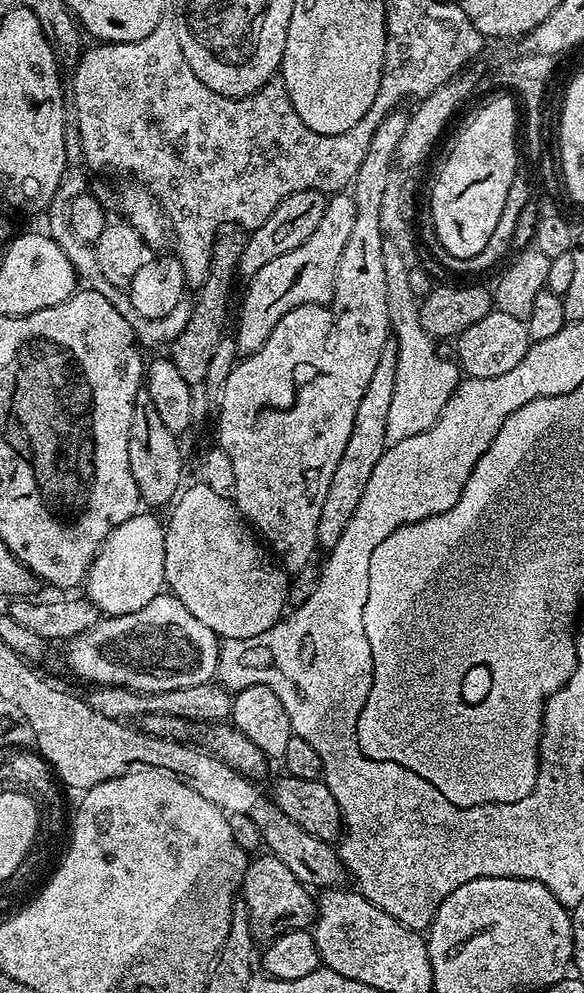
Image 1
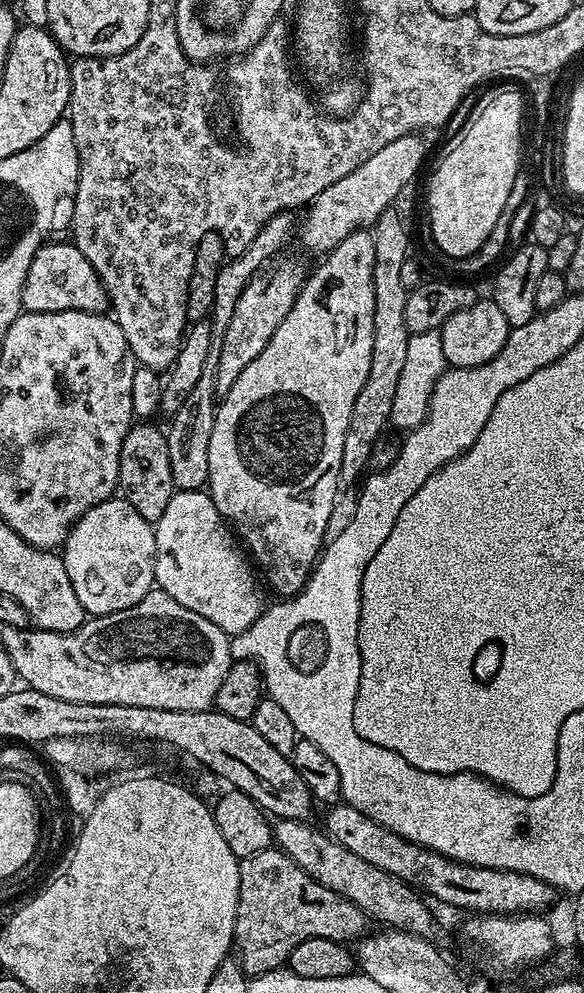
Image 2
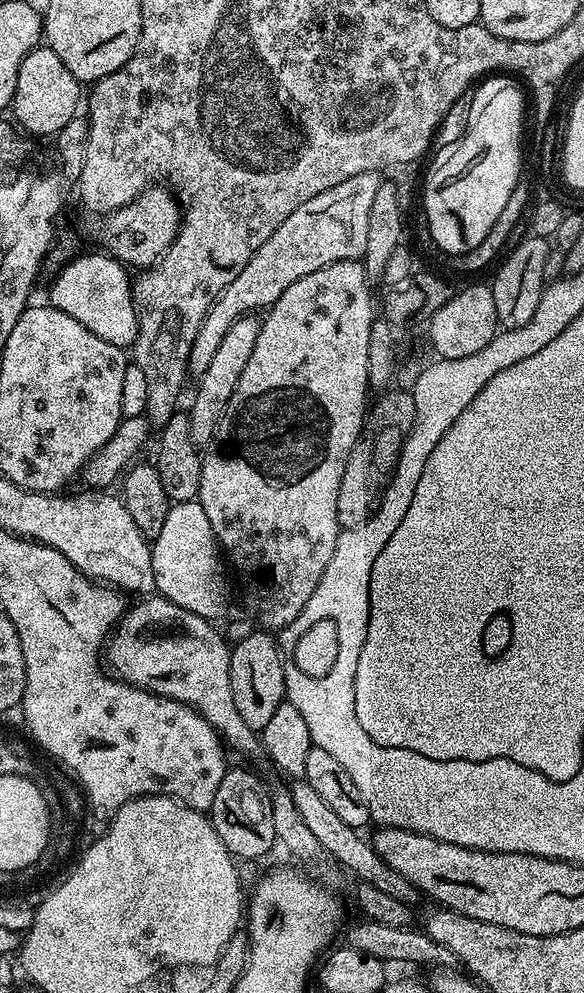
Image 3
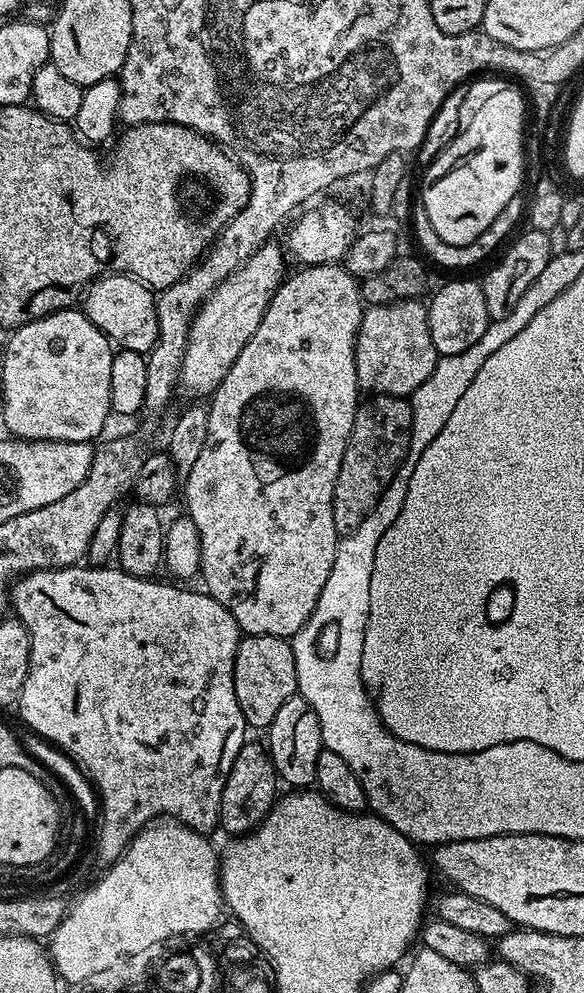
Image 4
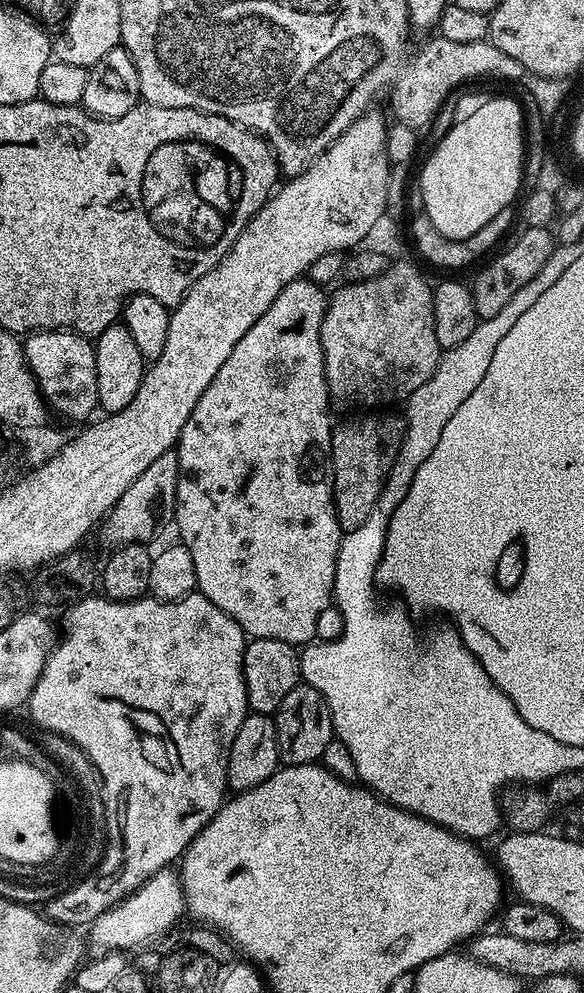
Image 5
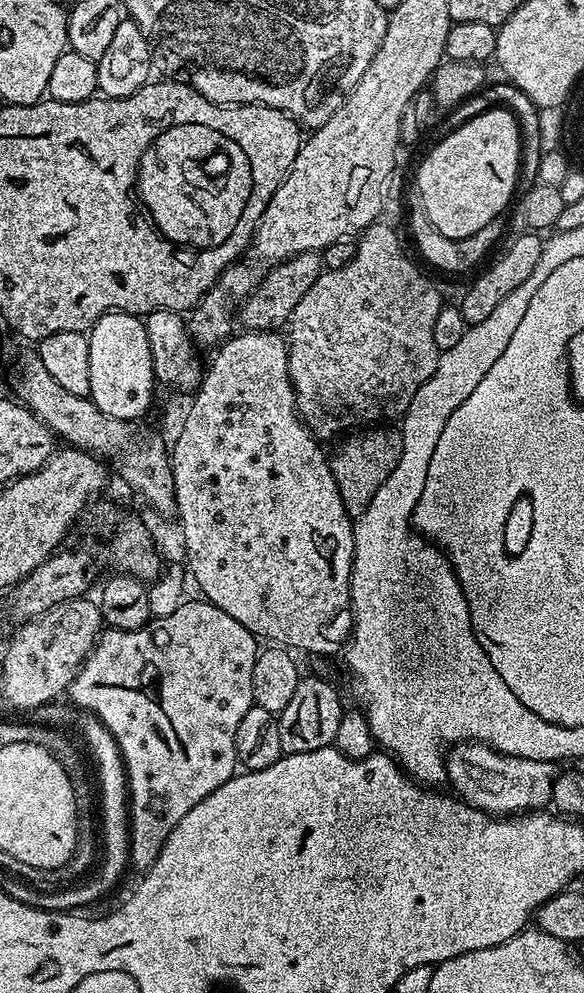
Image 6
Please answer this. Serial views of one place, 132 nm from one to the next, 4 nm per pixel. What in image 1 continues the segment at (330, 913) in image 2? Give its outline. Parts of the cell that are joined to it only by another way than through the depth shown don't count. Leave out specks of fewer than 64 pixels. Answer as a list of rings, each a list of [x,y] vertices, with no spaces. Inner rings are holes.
[[[257,855],[257,860],[253,859],[244,869],[242,881],[242,898],[246,902],[252,937],[258,942],[269,942],[290,931],[311,929],[316,922],[318,907],[313,893],[297,881],[276,856],[263,855]]]

